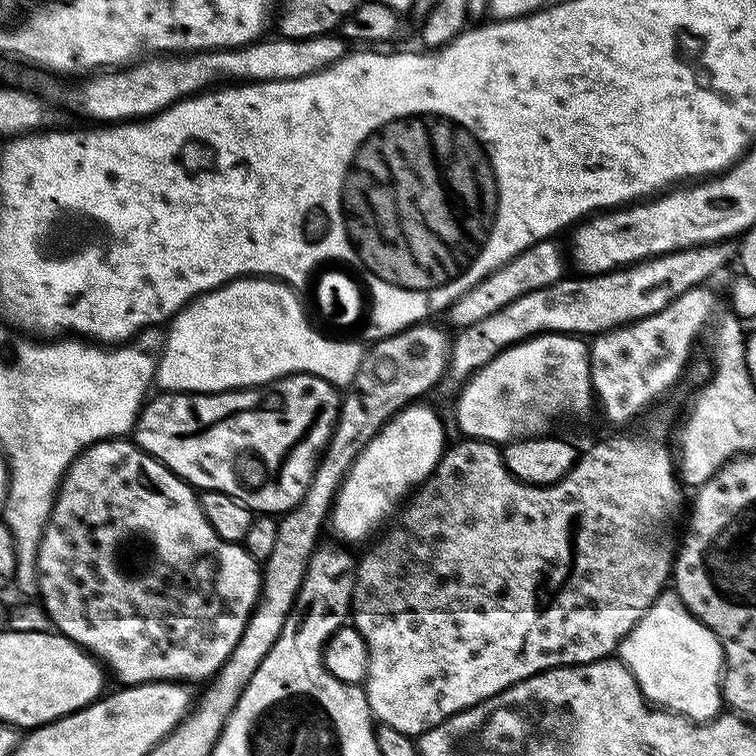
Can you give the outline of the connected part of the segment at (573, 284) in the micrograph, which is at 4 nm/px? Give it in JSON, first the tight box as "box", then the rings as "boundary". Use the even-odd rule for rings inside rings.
{"box":[450,240,735,381],"boundary":[[[723,240],[717,244],[669,252],[614,272],[580,276],[578,280],[566,278],[550,287],[531,291],[457,333],[459,336],[453,339],[450,357],[450,376],[463,381],[486,362],[492,361],[497,353],[546,329],[554,334],[599,334],[630,321],[656,315],[686,290],[703,285],[735,254],[733,243]],[[519,308],[520,317],[516,318],[514,312]]]}

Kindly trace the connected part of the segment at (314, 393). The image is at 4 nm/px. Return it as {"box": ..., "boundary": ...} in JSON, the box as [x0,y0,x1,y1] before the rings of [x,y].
{"box":[134,372,342,514],"boundary":[[[296,372],[292,376],[283,376],[280,380],[273,380],[267,386],[257,386],[255,388],[246,388],[243,390],[233,390],[231,392],[166,392],[161,391],[160,396],[153,395],[151,399],[145,403],[140,409],[140,416],[136,419],[134,429],[134,443],[141,448],[142,446],[142,430],[178,430],[178,422],[182,428],[182,422],[210,422],[210,418],[230,418],[234,430],[238,432],[262,432],[264,436],[258,436],[258,440],[252,442],[252,446],[256,446],[258,450],[266,452],[268,458],[280,456],[282,452],[287,452],[290,458],[290,468],[288,468],[288,476],[290,480],[283,480],[286,486],[286,504],[284,504],[284,496],[282,496],[282,504],[268,504],[274,502],[272,500],[272,492],[274,486],[282,486],[282,482],[274,482],[270,486],[270,494],[266,490],[260,494],[254,494],[253,513],[256,514],[283,514],[292,511],[298,506],[298,502],[302,502],[302,498],[306,494],[306,490],[312,484],[312,476],[316,473],[316,466],[319,464],[328,444],[332,441],[332,434],[336,431],[336,420],[340,416],[342,407],[342,396],[335,384],[326,382],[317,376],[311,376],[305,372]]]}

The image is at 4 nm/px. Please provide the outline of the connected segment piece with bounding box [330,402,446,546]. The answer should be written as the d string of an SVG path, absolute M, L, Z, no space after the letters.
M413 402L401 408L380 429L380 433L361 450L358 458L352 464L348 477L342 482L336 501L332 504L330 532L332 528L333 534L338 539L345 540L345 542L340 542L348 546L352 546L350 544L360 544L363 540L369 539L368 541L371 541L393 519L394 513L409 499L410 493L419 489L420 485L432 475L445 451L444 424L440 421L440 416L434 409L427 408L424 402Z

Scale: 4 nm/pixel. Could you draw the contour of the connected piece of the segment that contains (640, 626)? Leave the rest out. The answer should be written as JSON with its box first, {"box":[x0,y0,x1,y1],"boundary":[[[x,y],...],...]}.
{"box":[619,603,724,720],"boundary":[[[664,603],[653,604],[651,612],[647,612],[620,641],[619,659],[632,671],[649,704],[676,712],[688,720],[713,720],[722,712],[720,678],[724,651],[720,640],[679,603]]]}

